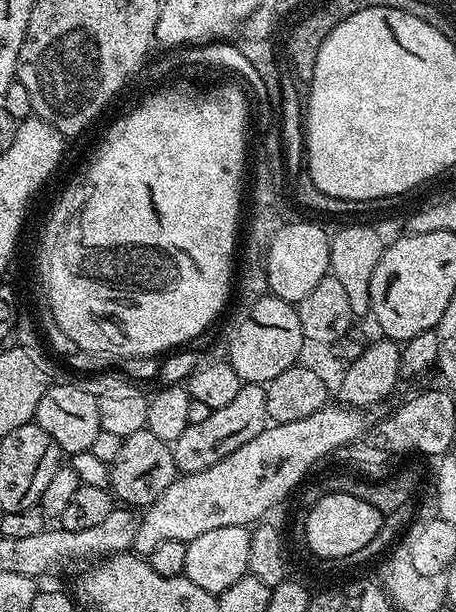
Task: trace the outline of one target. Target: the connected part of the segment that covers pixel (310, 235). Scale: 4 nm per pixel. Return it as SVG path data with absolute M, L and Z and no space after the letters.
M309 220L282 225L280 232L276 232L276 240L272 240L272 248L268 248L269 293L291 304L304 300L304 296L308 296L308 292L312 292L312 288L316 288L316 284L327 277L330 239L328 230L326 234L324 227Z

